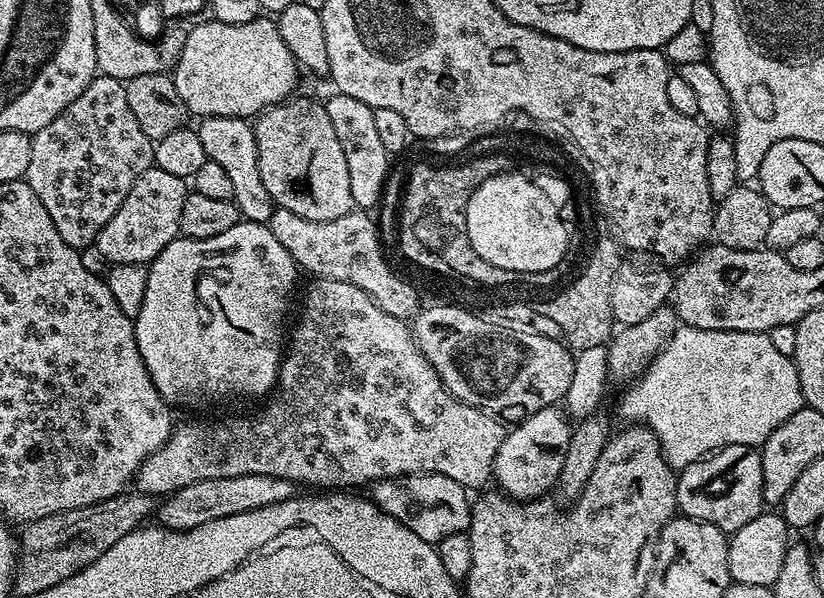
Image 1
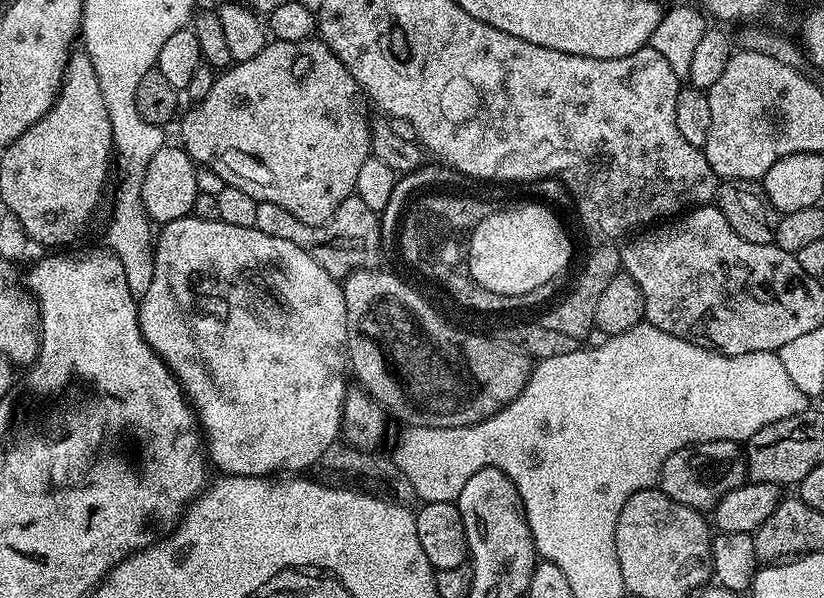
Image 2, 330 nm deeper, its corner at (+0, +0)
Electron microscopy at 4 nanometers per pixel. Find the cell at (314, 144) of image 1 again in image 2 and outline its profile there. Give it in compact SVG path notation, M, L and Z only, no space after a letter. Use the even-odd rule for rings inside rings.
M319 38L303 40L302 42L282 42L272 40L265 44L264 49L254 58L233 63L232 67L221 71L213 79L210 86L210 94L206 94L201 100L195 101L192 109L181 115L180 120L180 140L179 147L191 160L196 161L197 165L218 174L226 183L227 187L243 190L250 194L258 202L274 202L274 206L282 206L282 210L290 210L294 218L298 218L307 224L321 224L326 222L338 210L338 206L347 196L353 195L356 191L358 174L362 170L362 162L366 162L372 155L372 133L373 125L368 125L368 112L364 109L364 104L360 101L362 89L353 78L350 70L338 57L332 53L330 46Z

